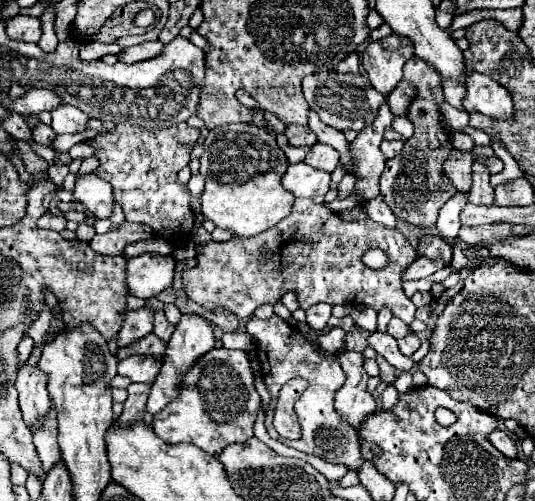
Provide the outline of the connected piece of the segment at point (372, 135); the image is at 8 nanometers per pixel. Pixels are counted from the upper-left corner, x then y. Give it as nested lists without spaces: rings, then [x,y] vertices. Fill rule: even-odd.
[[[384,101],[384,105],[380,105],[376,121],[364,127],[364,131],[358,131],[358,137],[352,141],[352,157],[356,161],[354,193],[362,195],[362,201],[370,201],[380,193],[378,179],[386,163],[380,151],[380,143],[384,141],[384,131],[390,127],[394,117],[396,115],[390,111],[388,103]]]

